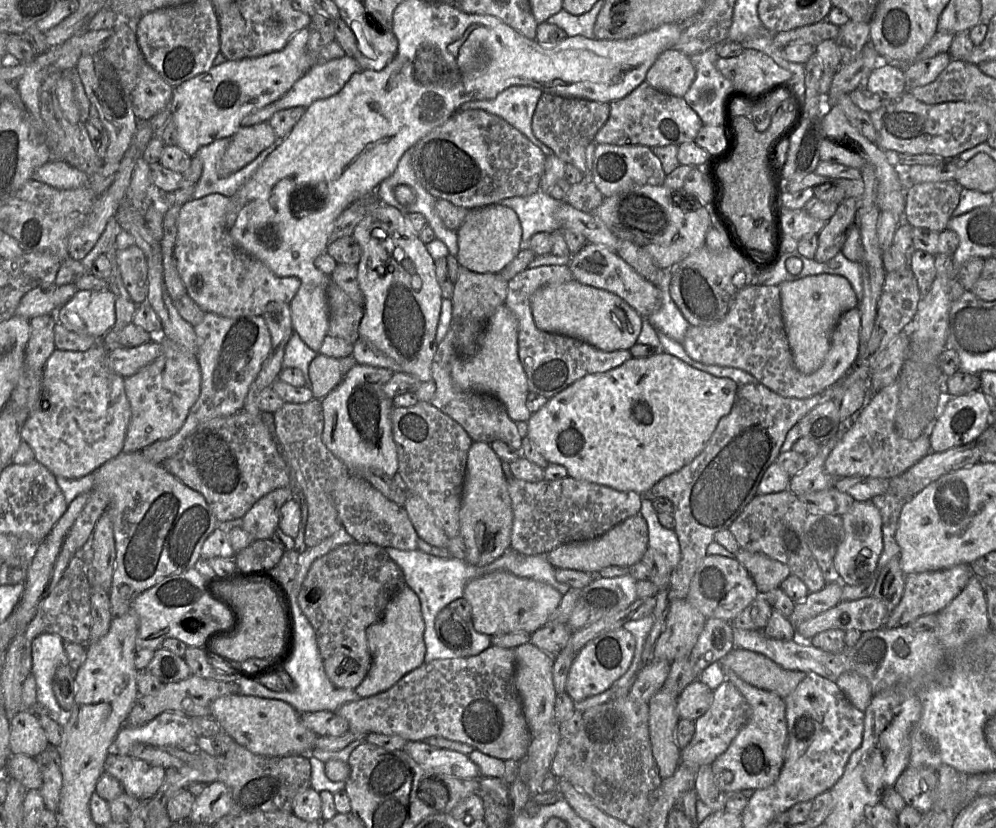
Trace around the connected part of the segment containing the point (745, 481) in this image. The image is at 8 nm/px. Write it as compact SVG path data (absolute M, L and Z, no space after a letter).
M758 383L746 384L738 387L731 411L723 416L703 451L689 464L680 470L665 476L651 489L642 495L650 501L656 498L667 498L673 506L674 532L677 535L681 559L672 569L669 586L657 591L655 607L652 611L654 624L646 639L642 652L642 666L654 659L654 648L664 625L669 609L669 603L675 599L687 599L689 584L694 572L707 555L706 549L714 540L714 535L728 529L731 523L739 516L745 506L757 495L758 485L771 464L777 461L781 447L789 430L815 406L828 400L834 401L837 384L806 399L782 397L765 385Z

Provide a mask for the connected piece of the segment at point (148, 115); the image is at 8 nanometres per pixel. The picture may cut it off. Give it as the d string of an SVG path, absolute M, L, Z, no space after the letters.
M146 61L133 91L133 110L139 122L148 121L170 103L173 88Z

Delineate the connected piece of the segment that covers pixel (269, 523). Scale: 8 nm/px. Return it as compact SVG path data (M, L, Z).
M289 487L277 488L260 498L242 518L242 528L253 538L271 539L278 528L282 505L292 498Z

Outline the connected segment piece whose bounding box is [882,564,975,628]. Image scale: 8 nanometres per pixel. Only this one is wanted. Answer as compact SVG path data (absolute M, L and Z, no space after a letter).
M957 564L949 568L908 575L903 596L899 604L889 611L882 628L905 626L920 616L938 614L965 588L972 576L975 575L969 564Z

